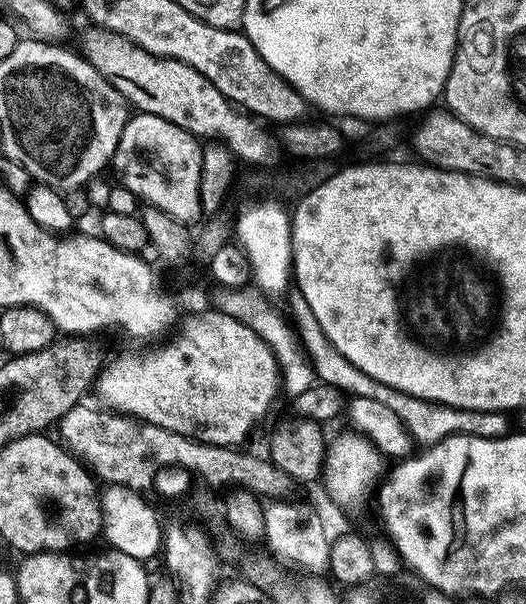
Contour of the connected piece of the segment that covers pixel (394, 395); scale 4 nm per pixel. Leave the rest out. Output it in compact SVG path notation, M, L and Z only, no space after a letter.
M298 288L288 291L289 304L297 320L295 330L308 357L308 361L314 368L315 377L318 381L331 384L342 392L351 390L354 397L373 399L385 405L391 413L397 417L397 421L405 428L414 441L423 442L422 445L435 445L442 442L451 434L471 434L479 438L502 438L510 431L510 418L504 411L483 411L483 410L455 410L448 406L440 406L439 403L422 401L409 394L401 393L399 390L391 389L379 381L365 376L359 369L353 368L351 364L336 350L331 348L328 338L321 332L317 318L313 316L304 296Z

